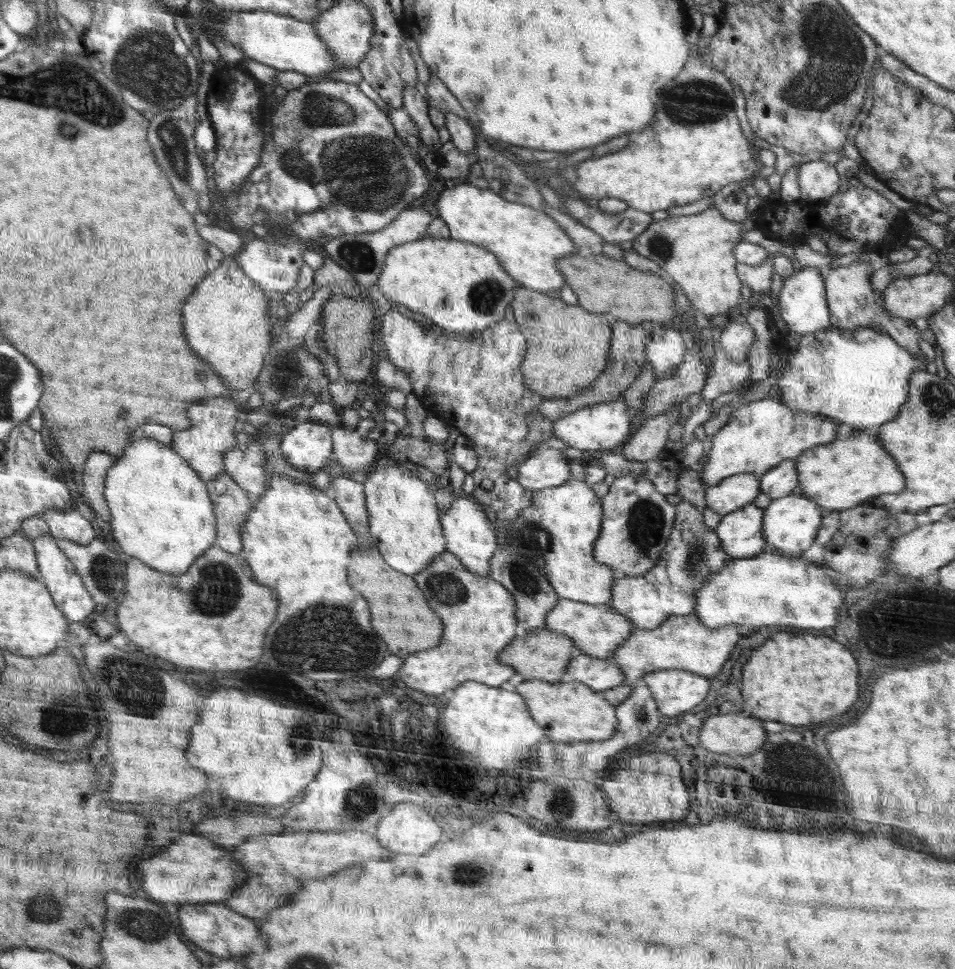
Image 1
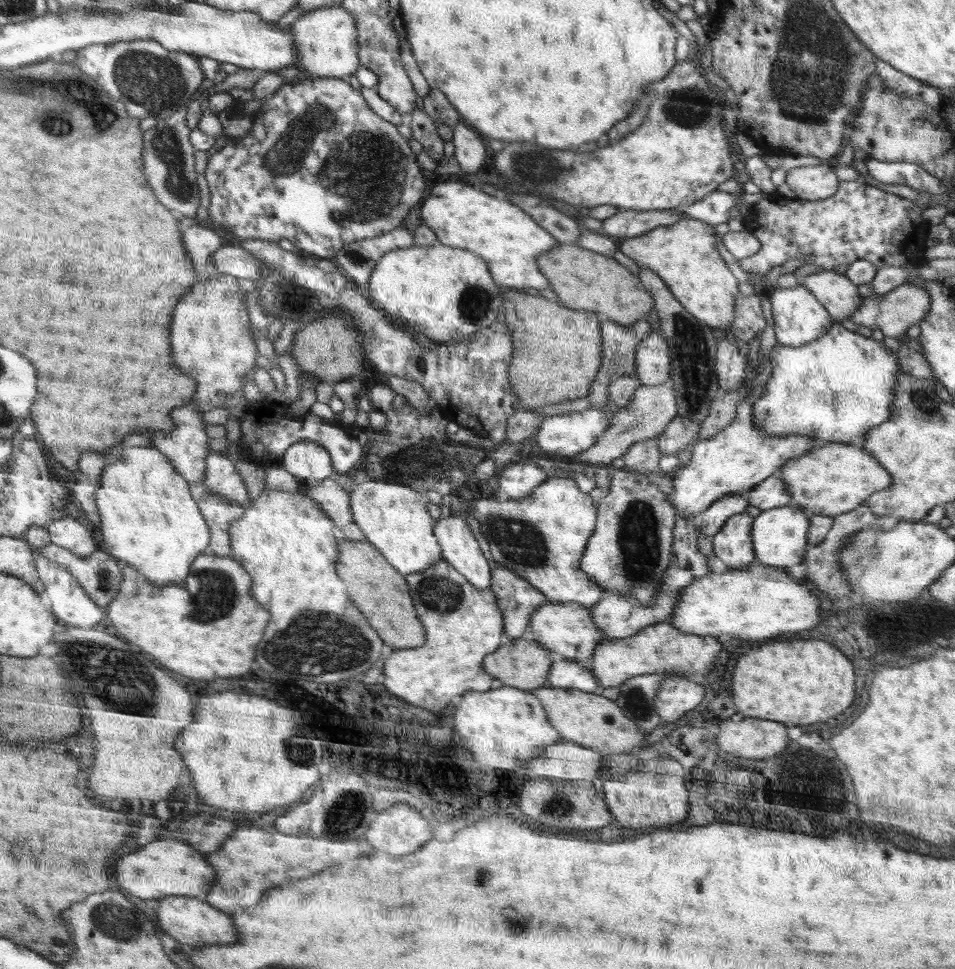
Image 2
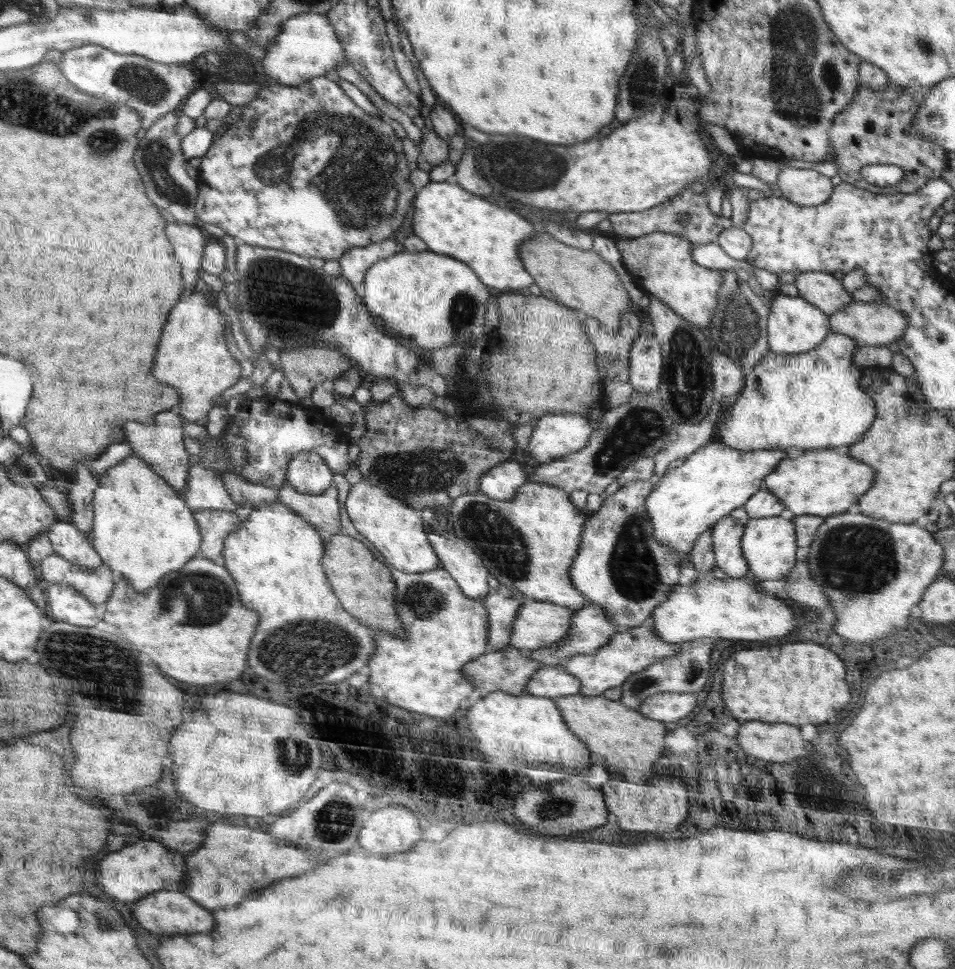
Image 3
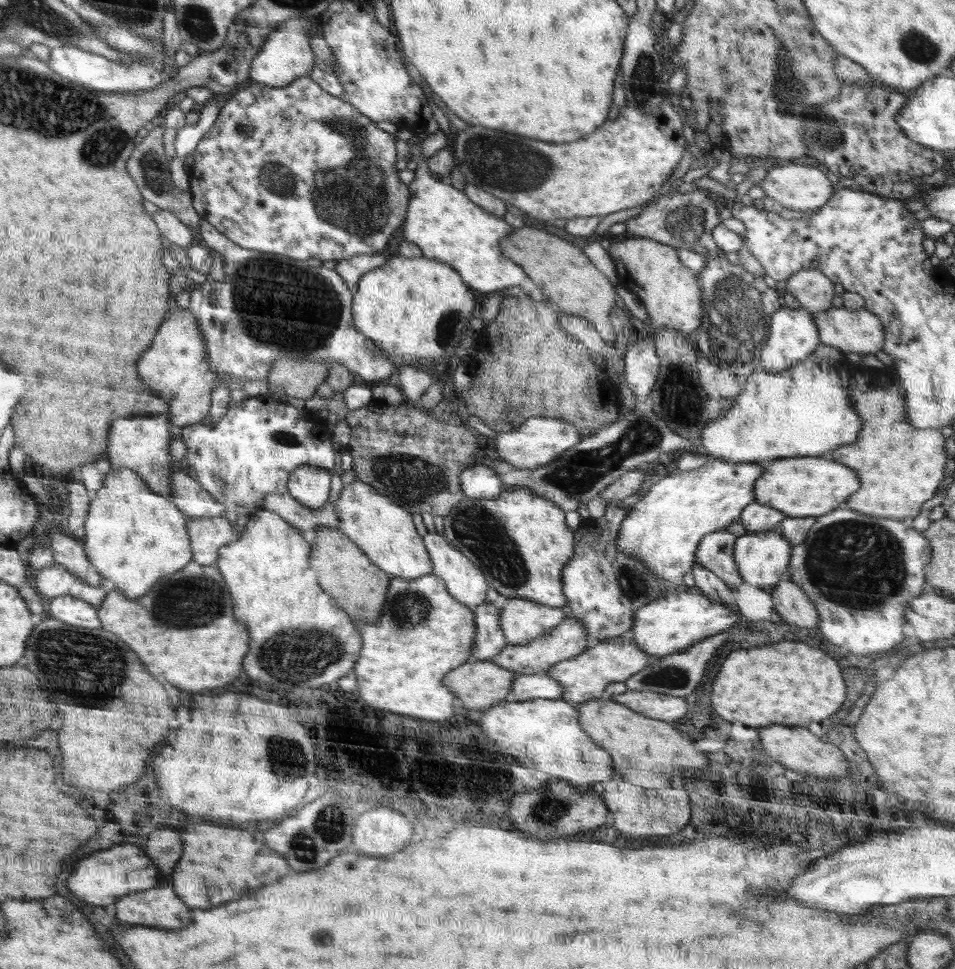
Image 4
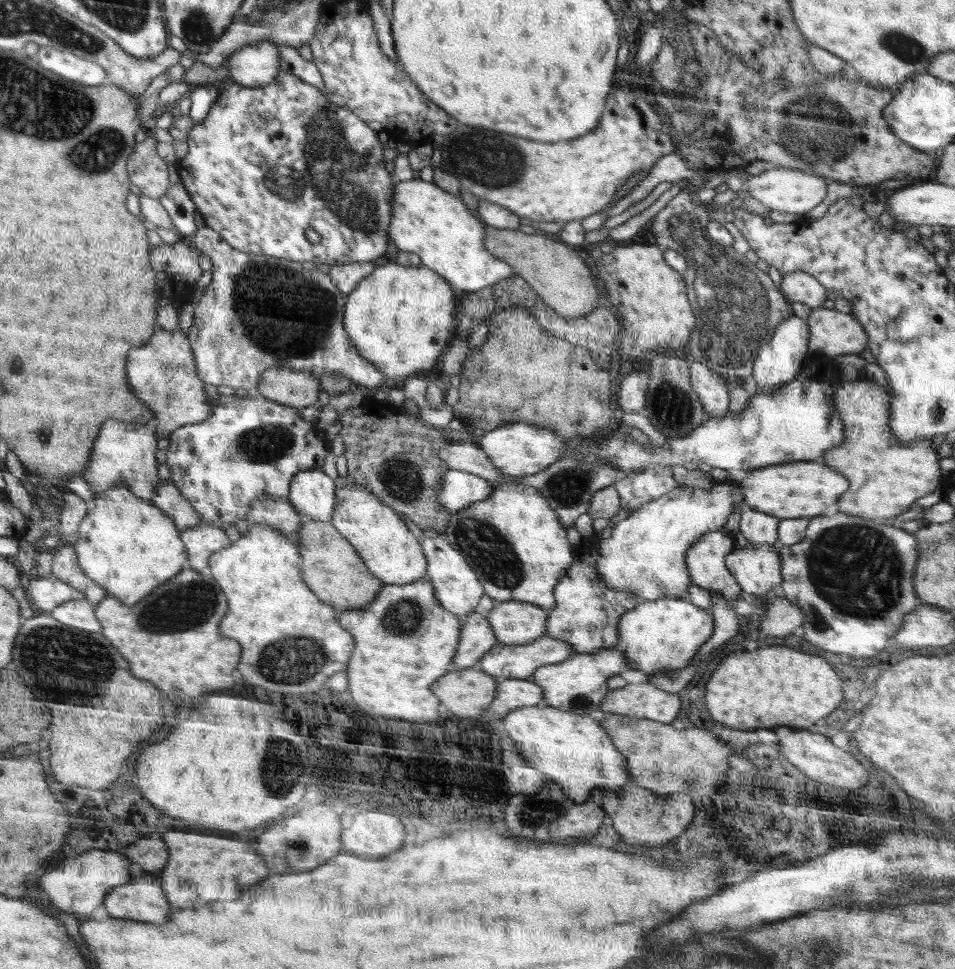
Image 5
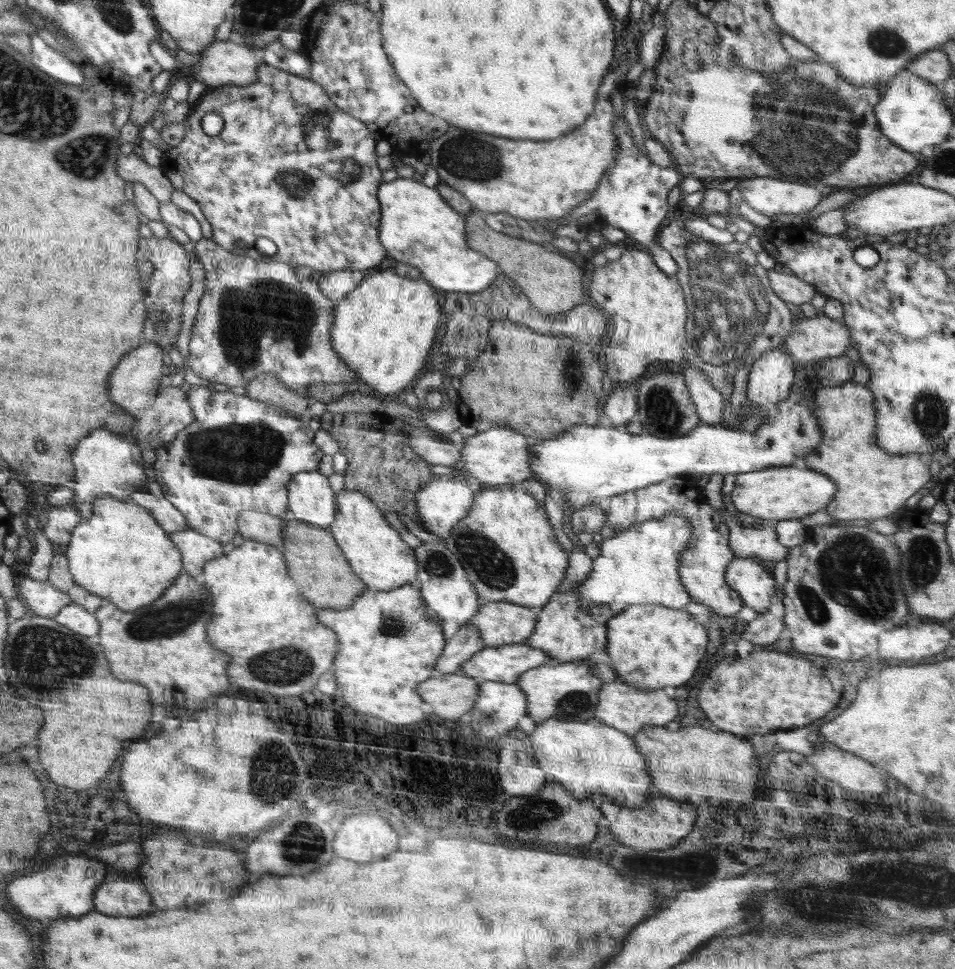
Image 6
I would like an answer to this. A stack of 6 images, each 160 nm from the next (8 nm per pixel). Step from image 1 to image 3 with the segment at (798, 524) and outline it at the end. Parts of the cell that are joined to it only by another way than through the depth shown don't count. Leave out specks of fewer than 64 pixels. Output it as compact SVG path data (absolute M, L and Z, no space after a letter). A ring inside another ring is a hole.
M780 515L750 519L741 538L741 549L754 579L766 581L785 577L797 563L796 539L793 520L784 519Z

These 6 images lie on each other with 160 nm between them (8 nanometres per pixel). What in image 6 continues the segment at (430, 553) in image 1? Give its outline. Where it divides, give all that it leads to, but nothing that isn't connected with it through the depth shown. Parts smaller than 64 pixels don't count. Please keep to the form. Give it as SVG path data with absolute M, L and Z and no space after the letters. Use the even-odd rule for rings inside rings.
M342 490L339 492L338 503L338 516L328 529L342 547L343 554L348 558L356 576L374 590L389 591L406 582L410 584L410 580L414 580L416 572L419 572L415 549L402 542L398 532L384 522L374 501L356 490Z

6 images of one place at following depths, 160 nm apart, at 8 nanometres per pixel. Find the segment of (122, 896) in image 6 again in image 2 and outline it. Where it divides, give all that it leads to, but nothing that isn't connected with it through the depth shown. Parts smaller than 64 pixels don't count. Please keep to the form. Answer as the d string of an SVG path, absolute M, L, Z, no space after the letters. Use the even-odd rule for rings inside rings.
M162 897L157 899L160 907L160 923L164 932L177 942L190 946L204 946L204 944L232 944L236 942L235 924L224 912L200 902L196 898Z

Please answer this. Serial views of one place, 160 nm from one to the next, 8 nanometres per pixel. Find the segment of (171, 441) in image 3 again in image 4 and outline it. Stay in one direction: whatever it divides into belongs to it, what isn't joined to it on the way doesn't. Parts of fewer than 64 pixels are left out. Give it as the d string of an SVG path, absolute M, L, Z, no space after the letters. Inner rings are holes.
M167 413L150 417L120 418L120 422L112 426L112 436L110 436L110 445L106 454L111 470L129 468L139 471L142 479L152 490L163 496L172 494L172 468L170 468L170 456L168 456L170 423Z

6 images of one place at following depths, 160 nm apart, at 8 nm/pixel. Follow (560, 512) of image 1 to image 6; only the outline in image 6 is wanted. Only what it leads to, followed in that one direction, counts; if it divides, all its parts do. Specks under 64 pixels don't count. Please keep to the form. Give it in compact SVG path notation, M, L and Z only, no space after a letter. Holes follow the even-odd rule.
M521 483L482 489L471 510L451 530L445 545L464 567L470 584L486 602L542 608L566 580L569 557L560 547L547 514Z

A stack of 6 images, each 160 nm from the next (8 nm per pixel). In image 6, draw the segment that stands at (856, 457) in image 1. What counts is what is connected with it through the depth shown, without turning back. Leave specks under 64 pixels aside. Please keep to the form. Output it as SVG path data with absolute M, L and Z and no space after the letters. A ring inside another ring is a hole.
M792 464L737 473L731 500L737 511L777 522L802 519L822 510L832 500L836 489L835 482L825 474L810 468L798 469Z

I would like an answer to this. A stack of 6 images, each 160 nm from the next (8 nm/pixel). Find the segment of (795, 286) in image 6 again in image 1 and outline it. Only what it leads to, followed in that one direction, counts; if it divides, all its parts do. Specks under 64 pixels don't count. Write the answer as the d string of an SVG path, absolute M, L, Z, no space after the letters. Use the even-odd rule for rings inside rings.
M866 258L854 261L848 266L840 266L835 269L827 269L823 274L828 312L830 312L831 327L856 330L860 328L874 329L888 334L896 344L904 347L912 357L922 357L922 351L918 346L920 330L914 326L914 322L908 318L896 318L886 313L884 309L884 292L872 291L871 276L872 267Z

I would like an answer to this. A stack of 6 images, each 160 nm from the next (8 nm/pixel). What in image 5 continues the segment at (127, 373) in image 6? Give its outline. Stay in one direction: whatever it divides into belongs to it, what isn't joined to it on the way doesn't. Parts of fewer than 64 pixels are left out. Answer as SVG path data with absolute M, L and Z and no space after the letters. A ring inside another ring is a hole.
M164 329L157 331L146 346L140 346L140 350L132 350L132 358L128 358L128 378L132 378L130 385L135 387L135 394L155 411L157 422L154 426L160 439L170 440L177 429L208 418L211 412L208 406L209 396L202 390L197 369L190 341L184 338L180 329L173 333ZM166 358L168 358L168 408L166 408Z

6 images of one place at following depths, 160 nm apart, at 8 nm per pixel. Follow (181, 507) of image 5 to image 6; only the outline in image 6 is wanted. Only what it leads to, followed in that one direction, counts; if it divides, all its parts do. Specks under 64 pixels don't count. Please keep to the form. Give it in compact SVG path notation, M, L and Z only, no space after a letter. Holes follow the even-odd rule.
M150 492L131 494L130 500L138 506L147 507L159 525L169 533L180 532L190 528L186 515L166 497L156 497Z

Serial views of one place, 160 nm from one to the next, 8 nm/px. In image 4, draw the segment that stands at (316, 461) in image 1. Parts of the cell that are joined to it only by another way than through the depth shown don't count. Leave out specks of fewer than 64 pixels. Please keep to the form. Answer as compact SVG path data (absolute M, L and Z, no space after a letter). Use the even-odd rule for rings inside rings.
M302 465L291 473L288 492L304 506L316 510L330 497L330 474L319 466Z

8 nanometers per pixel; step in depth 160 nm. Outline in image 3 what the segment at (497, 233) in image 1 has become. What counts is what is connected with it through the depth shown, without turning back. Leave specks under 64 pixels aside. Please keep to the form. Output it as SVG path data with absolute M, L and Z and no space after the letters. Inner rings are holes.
M450 179L438 182L430 180L426 183L420 189L415 200L412 228L414 234L426 243L428 251L448 255L460 259L460 262L470 264L479 278L490 288L514 291L535 283L535 279L523 266L523 261L520 259L520 246L524 242L528 242L538 231L514 210L498 208L498 205L489 202L486 198L464 190L464 187L460 186L458 182Z

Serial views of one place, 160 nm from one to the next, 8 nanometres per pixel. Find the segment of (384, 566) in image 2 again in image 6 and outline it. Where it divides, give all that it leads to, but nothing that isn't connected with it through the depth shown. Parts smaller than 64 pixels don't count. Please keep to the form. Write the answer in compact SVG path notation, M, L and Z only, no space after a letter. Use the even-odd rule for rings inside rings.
M289 517L284 526L282 548L289 574L296 584L302 586L303 594L308 594L312 602L320 608L346 608L356 601L366 590L363 580L356 576L348 558L343 554L342 547L335 541L328 528L310 524Z

